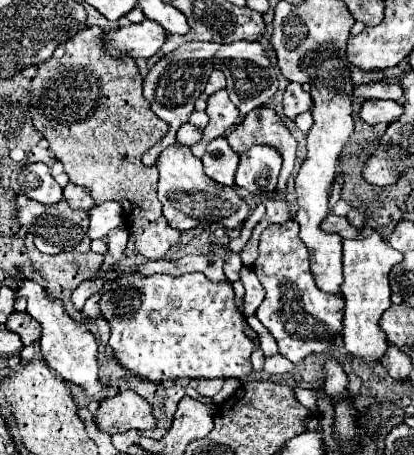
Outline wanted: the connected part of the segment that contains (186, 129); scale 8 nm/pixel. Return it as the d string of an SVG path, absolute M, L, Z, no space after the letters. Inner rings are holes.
M185 123L185 125L181 125L181 129L177 131L177 143L181 143L181 145L187 145L187 147L195 145L195 143L197 143L201 137L203 137L203 131L201 131L199 127L191 125L191 123Z

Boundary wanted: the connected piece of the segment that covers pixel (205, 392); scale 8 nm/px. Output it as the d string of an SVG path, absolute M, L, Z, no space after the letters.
M211 379L211 381L191 381L189 385L197 389L197 393L203 397L215 397L221 391L223 383L225 383L223 379Z

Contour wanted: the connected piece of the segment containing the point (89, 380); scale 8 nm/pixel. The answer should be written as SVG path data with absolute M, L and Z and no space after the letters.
M25 279L23 283L19 283L17 295L27 299L27 313L29 313L35 321L39 321L39 325L43 327L39 345L41 345L41 353L43 353L47 365L49 365L57 375L61 375L63 379L67 379L69 383L75 383L77 387L81 387L87 397L97 397L97 395L101 395L103 383L101 383L101 379L99 379L99 369L97 369L97 359L95 359L95 357L97 357L97 343L95 343L95 337L85 329L85 325L73 321L73 319L65 313L61 301L53 301L53 299L45 293L45 289L43 289L41 285L37 285L35 281Z

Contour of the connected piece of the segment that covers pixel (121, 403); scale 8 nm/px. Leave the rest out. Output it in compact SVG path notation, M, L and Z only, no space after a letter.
M123 391L115 397L103 399L95 419L99 429L109 435L123 433L129 429L145 431L157 427L153 407L135 391Z

